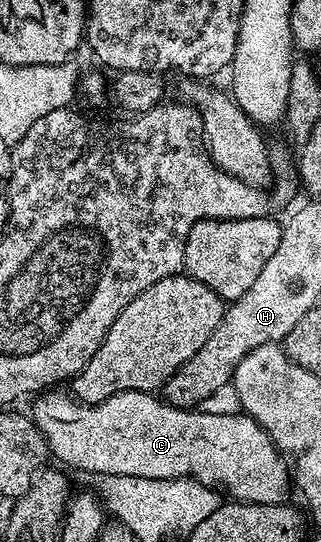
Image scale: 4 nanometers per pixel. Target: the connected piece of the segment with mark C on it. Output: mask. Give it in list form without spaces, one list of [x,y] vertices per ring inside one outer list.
[[[46,391],[37,398],[38,401],[32,410],[32,416],[36,427],[44,435],[46,446],[49,447],[51,454],[56,458],[59,457],[64,464],[65,468],[70,469],[83,469],[86,473],[92,475],[102,474],[104,476],[140,476],[143,479],[166,479],[175,480],[178,477],[190,478],[194,481],[199,481],[202,485],[211,486],[215,490],[221,491],[223,494],[231,493],[229,496],[236,501],[247,501],[253,505],[281,505],[287,500],[286,492],[292,489],[292,473],[288,468],[288,461],[283,454],[279,453],[274,441],[266,430],[260,428],[256,422],[245,413],[235,411],[235,413],[201,413],[201,408],[195,407],[192,409],[178,409],[174,405],[167,403],[161,396],[154,393],[145,393],[144,391],[124,391],[112,395],[108,399],[104,399],[95,405],[85,405],[83,401],[75,399],[73,396],[58,393],[62,391]]]

